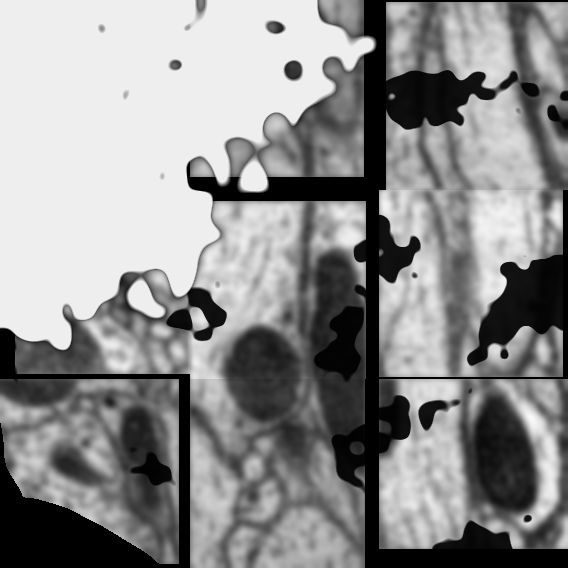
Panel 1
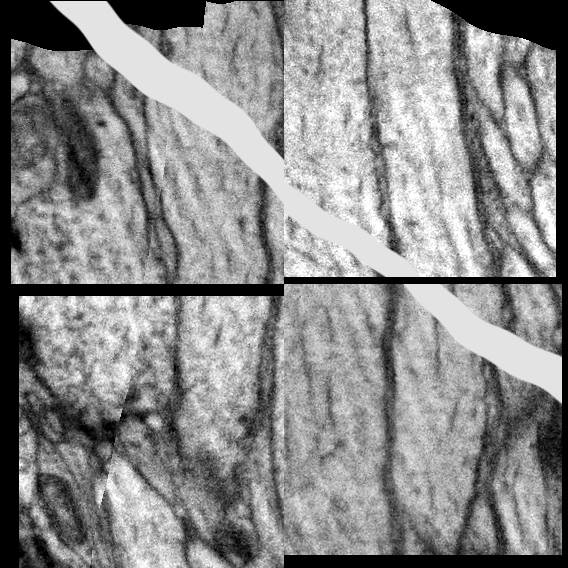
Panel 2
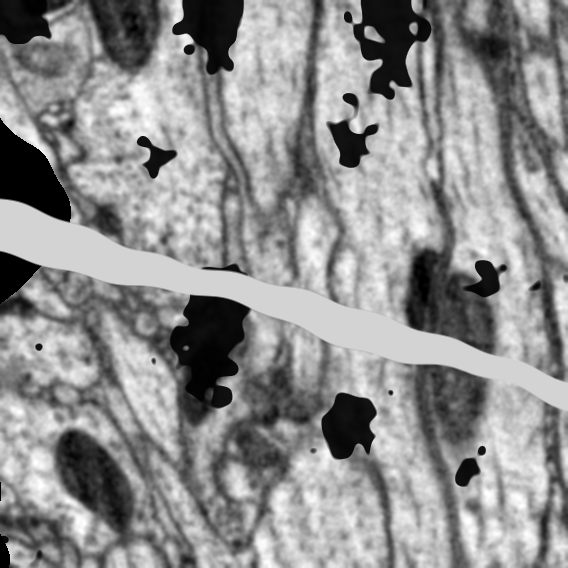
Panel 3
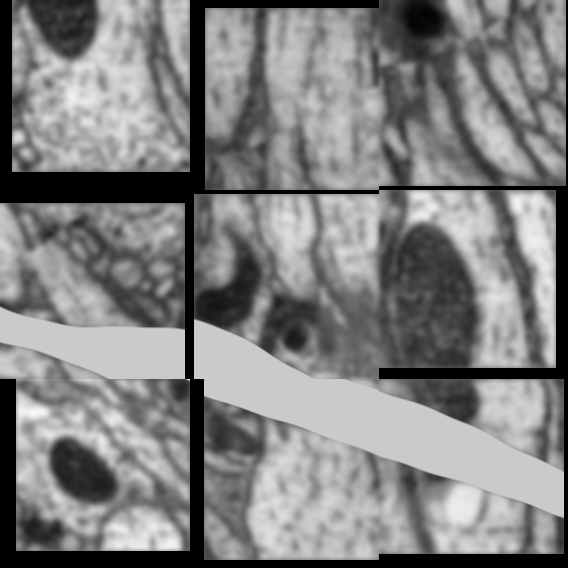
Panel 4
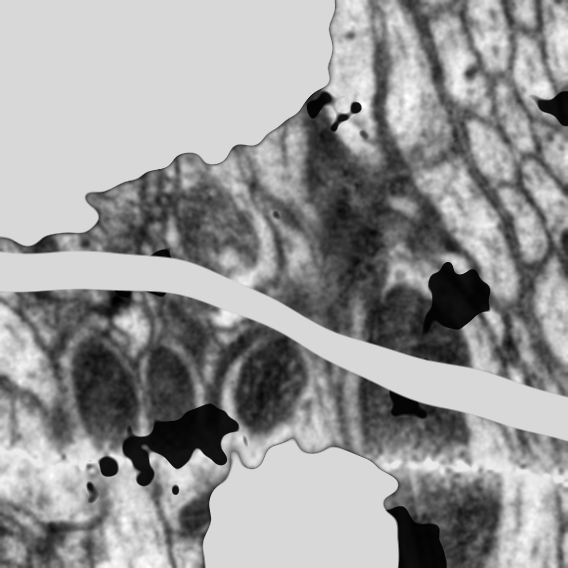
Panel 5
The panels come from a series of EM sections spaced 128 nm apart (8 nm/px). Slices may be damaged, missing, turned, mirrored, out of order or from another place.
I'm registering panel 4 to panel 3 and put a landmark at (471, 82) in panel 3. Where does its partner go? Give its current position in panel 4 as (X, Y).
(406, 54)

